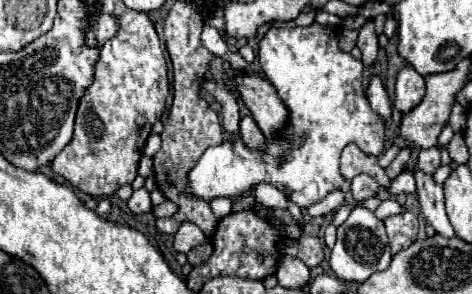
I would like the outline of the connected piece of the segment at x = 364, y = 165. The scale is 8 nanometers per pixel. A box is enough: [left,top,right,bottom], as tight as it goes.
[341,143,393,187]

